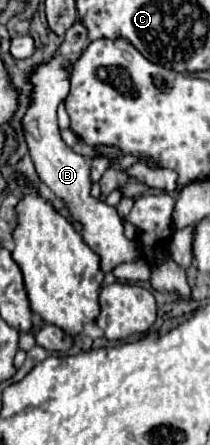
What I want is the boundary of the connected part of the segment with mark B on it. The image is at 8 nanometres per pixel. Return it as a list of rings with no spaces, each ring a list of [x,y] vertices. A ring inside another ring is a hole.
[[[75,23],[65,33],[63,39],[65,41],[61,43],[57,55],[47,65],[41,65],[39,69],[35,69],[31,75],[31,83],[33,83],[35,91],[33,91],[31,107],[29,107],[27,115],[23,117],[23,129],[25,129],[25,139],[27,139],[29,153],[33,157],[39,179],[67,205],[73,221],[81,223],[83,241],[101,257],[101,267],[105,273],[109,273],[121,263],[141,261],[143,253],[141,253],[137,241],[131,241],[125,237],[123,223],[121,223],[121,217],[117,215],[117,209],[91,195],[91,179],[89,179],[91,159],[73,153],[59,135],[57,105],[69,93],[69,75],[65,71],[65,65],[75,63],[77,57],[81,55],[81,51],[87,47],[87,31],[83,31],[83,27],[79,27],[79,23]]]

